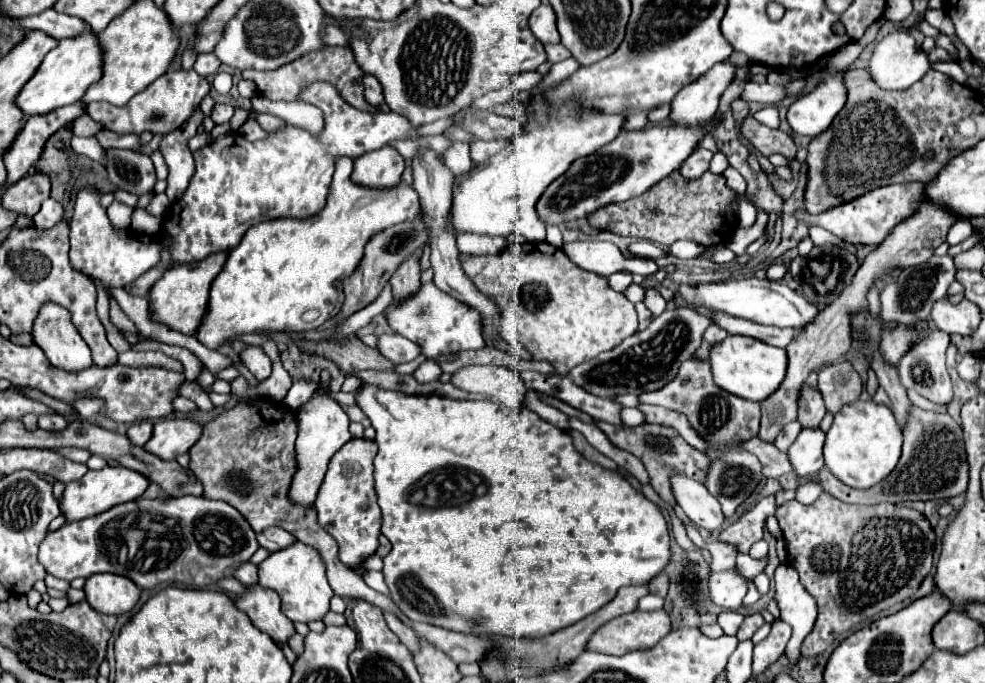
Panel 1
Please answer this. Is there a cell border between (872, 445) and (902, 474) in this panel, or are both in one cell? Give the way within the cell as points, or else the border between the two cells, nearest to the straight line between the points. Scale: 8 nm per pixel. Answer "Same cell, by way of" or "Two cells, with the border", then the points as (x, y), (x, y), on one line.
Two cells, with the border (824, 468), (827, 468), (835, 475), (841, 483), (853, 489), (870, 489), (890, 476), (891, 471), (897, 466), (901, 458), (904, 441), (902, 430)

